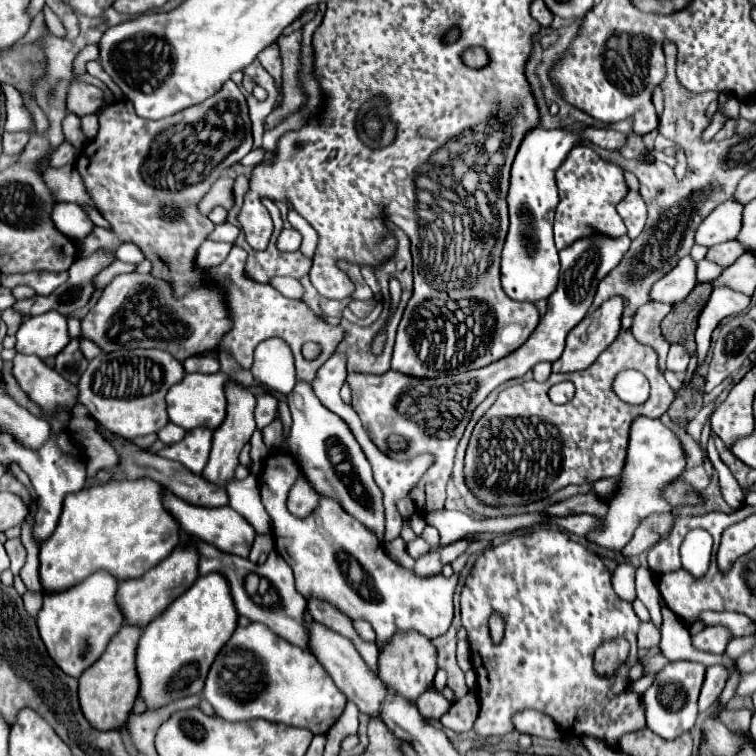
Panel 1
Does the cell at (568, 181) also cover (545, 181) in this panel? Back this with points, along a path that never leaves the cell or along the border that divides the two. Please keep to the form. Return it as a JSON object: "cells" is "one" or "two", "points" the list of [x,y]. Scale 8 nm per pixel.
{"cells":"two","points":[[558,251],[554,241],[554,217],[560,198],[555,173],[559,166],[563,164],[569,152],[579,146]]}

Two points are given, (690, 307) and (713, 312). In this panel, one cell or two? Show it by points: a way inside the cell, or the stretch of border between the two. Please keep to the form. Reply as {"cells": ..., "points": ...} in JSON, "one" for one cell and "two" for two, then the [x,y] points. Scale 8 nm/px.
{"cells":"two","points":[[696,352],[695,332],[698,328],[698,319],[703,308],[707,305],[714,287]]}

